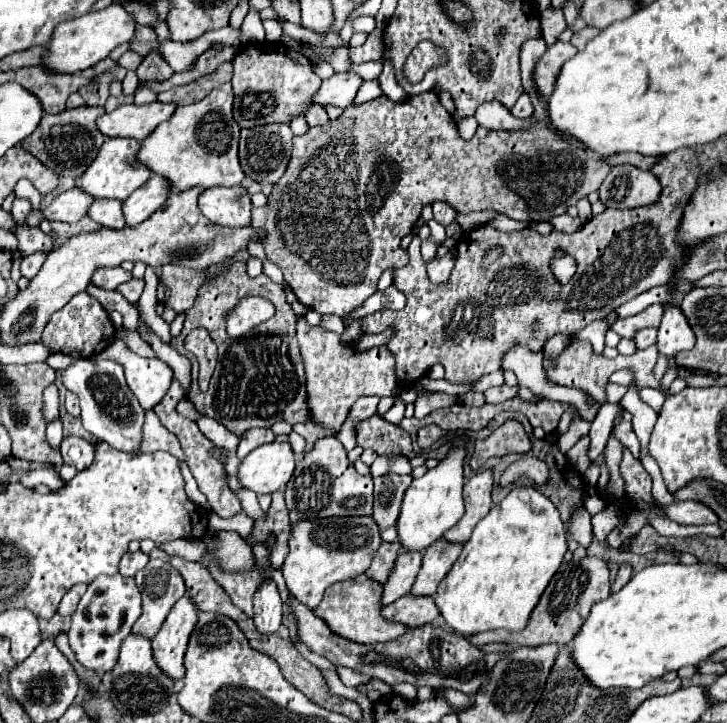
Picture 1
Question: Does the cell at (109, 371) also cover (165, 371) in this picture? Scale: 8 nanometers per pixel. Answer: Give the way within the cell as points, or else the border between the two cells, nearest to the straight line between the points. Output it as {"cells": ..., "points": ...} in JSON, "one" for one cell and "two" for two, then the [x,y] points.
{"cells":"two","points":[[92,357],[94,360],[112,360],[119,363],[119,366],[123,367],[127,386],[129,386],[131,392],[137,397],[139,404],[146,411]]}

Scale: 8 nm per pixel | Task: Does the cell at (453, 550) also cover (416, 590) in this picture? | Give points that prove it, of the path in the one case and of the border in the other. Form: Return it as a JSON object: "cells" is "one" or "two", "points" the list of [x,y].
{"cells":"one","points":[[433,568]]}

